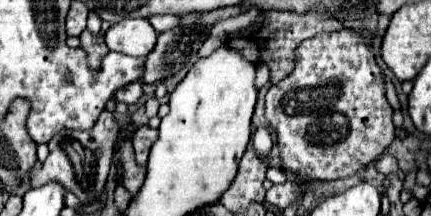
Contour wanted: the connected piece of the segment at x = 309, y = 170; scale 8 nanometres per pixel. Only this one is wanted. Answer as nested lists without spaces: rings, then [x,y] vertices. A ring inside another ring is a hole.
[[[342,29],[300,43],[294,71],[266,93],[266,119],[278,135],[284,169],[304,179],[344,179],[376,161],[396,133],[368,35]]]

